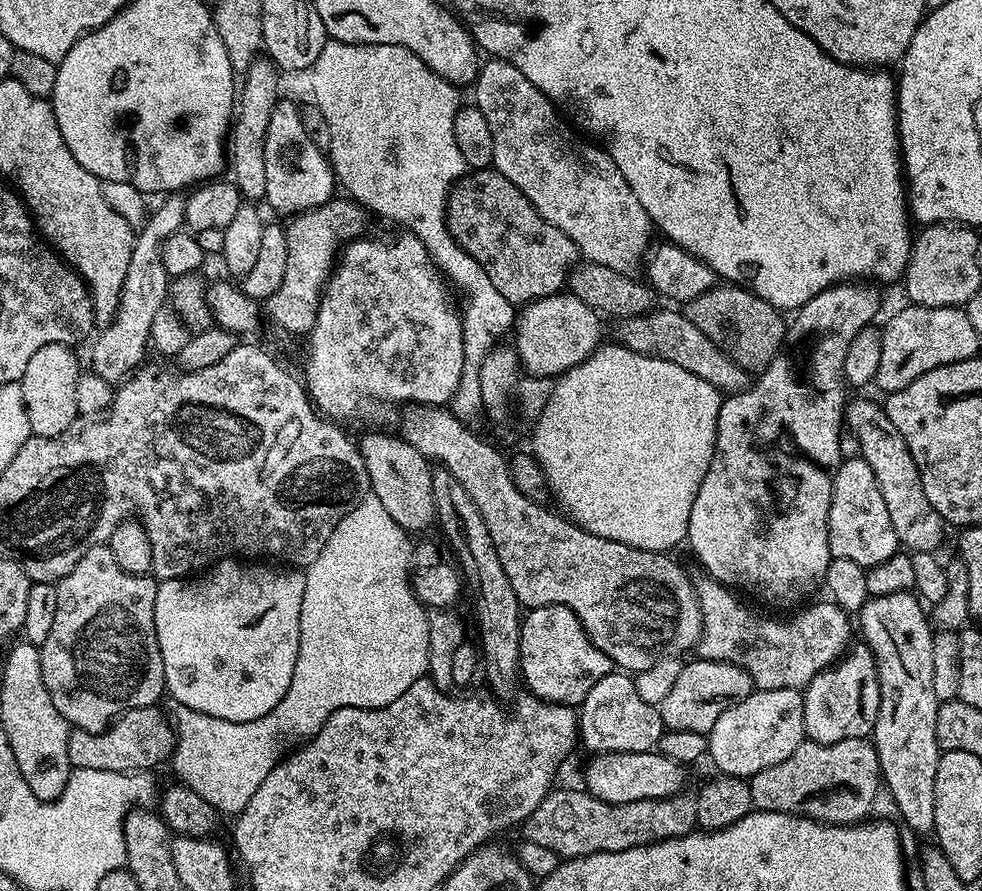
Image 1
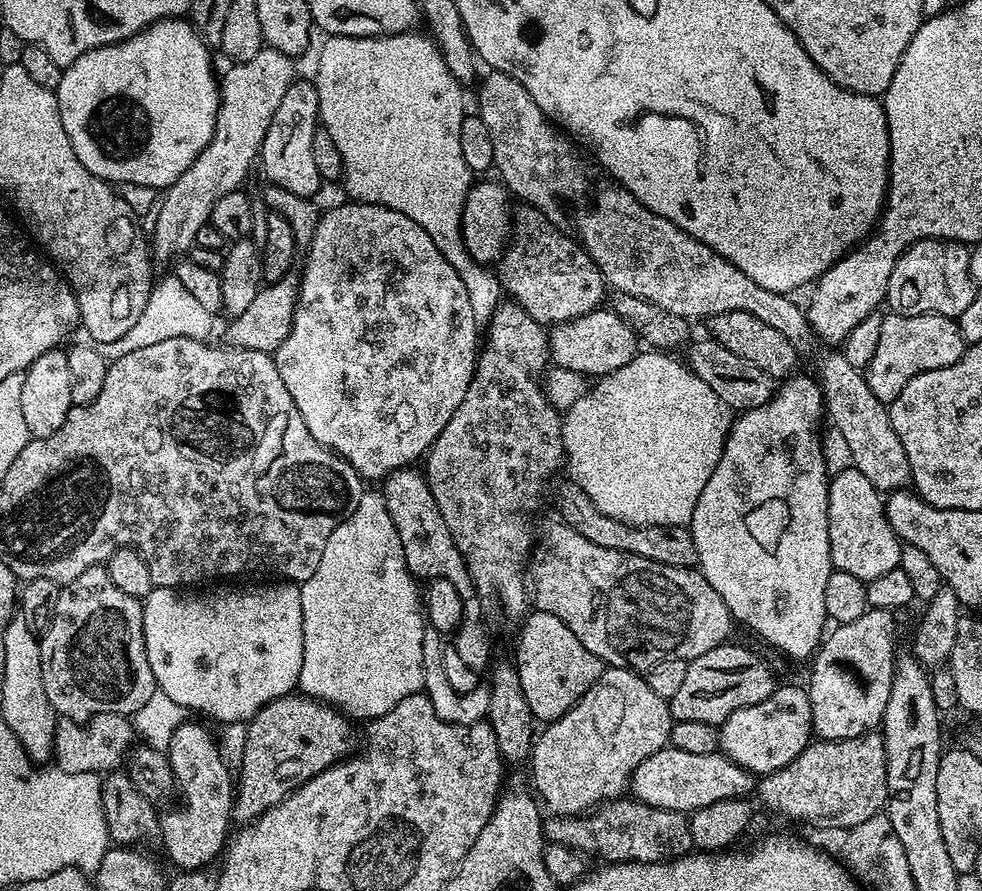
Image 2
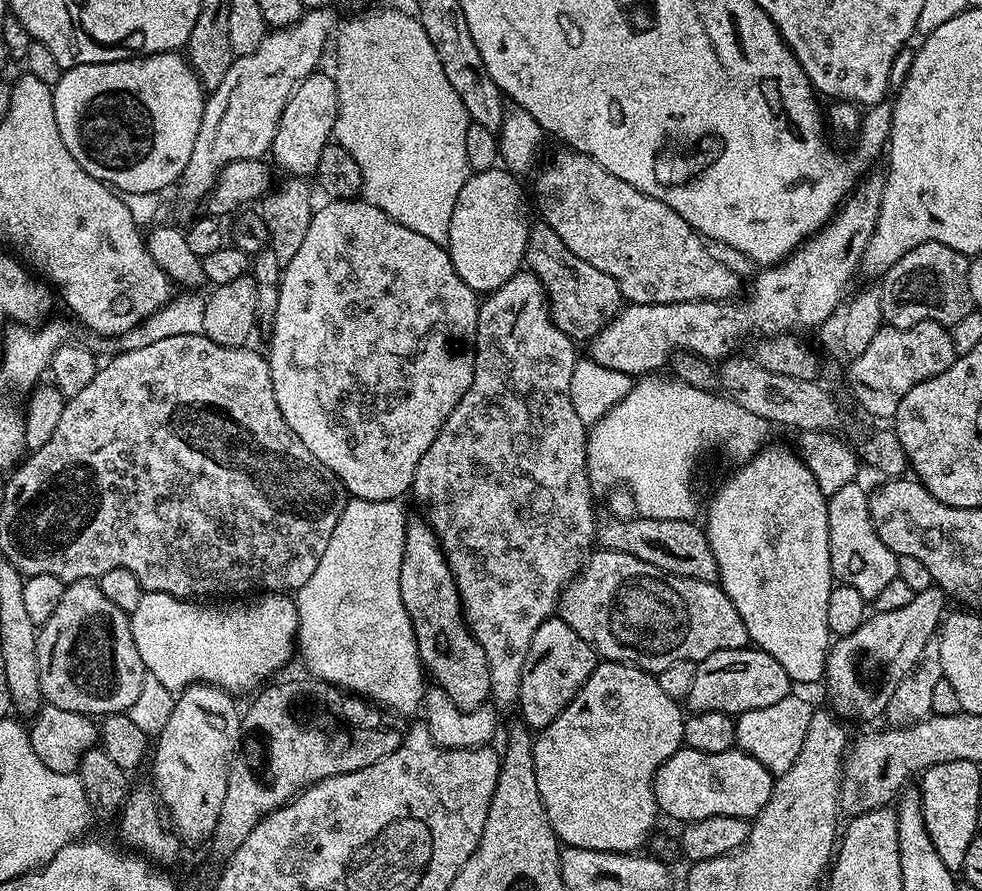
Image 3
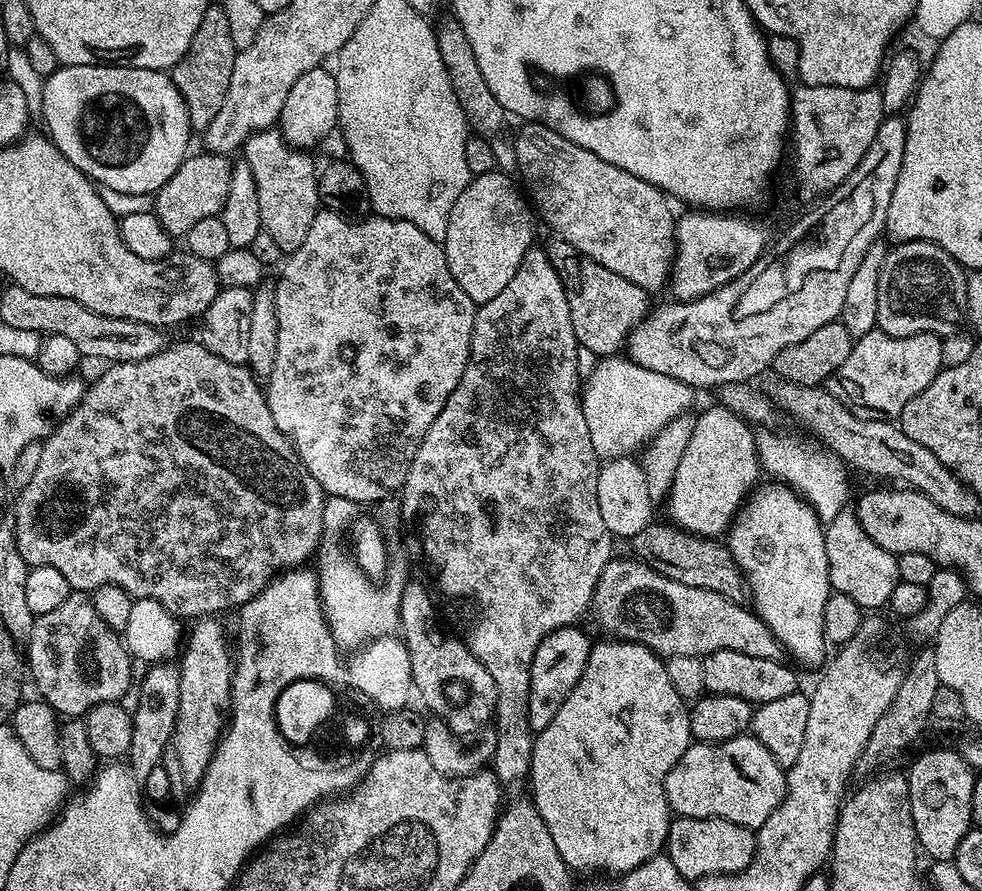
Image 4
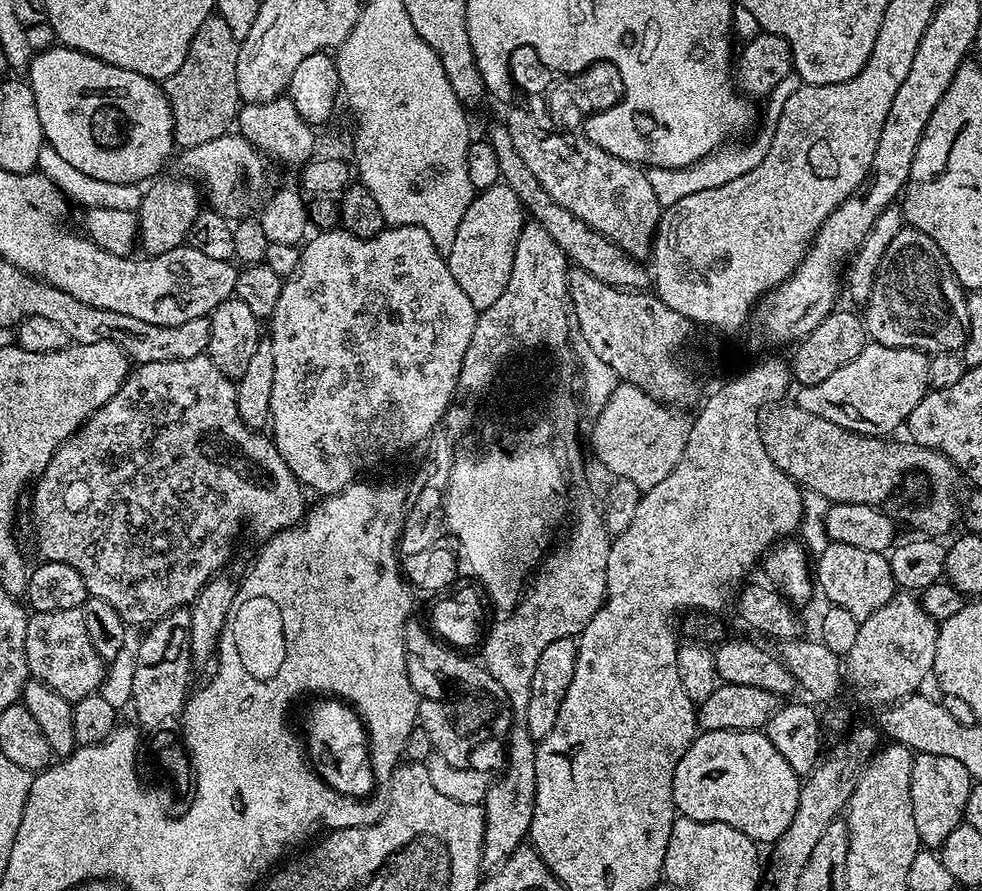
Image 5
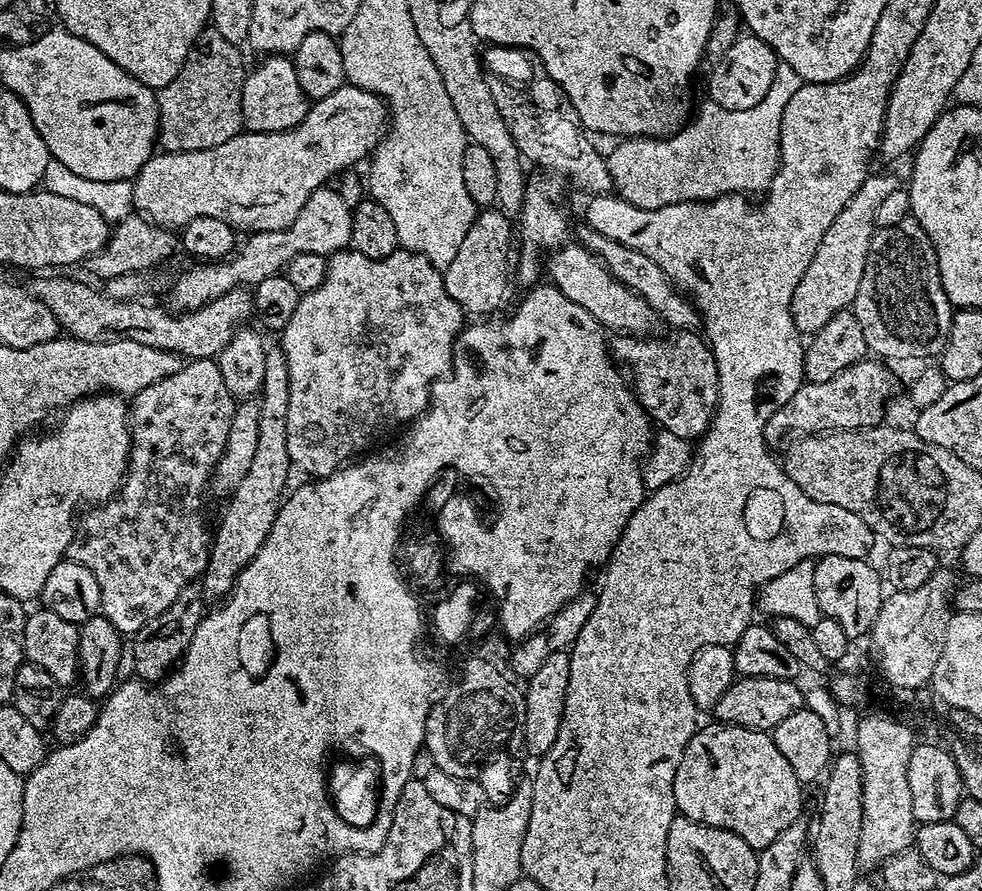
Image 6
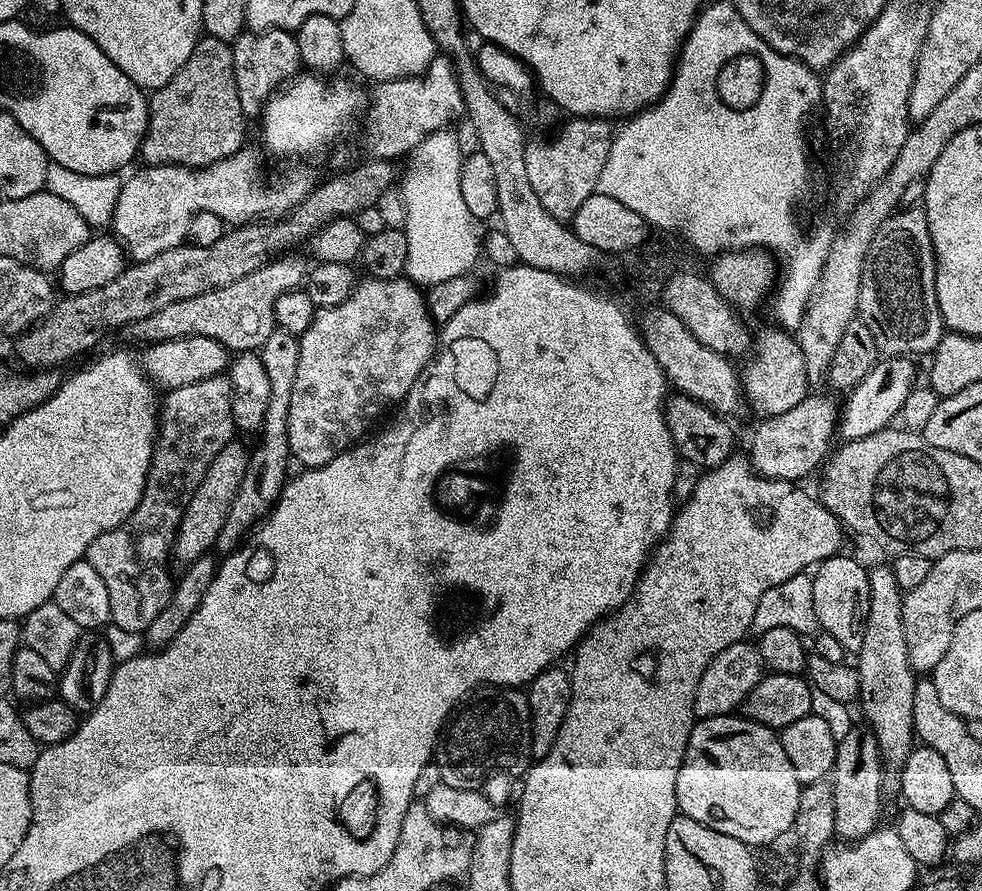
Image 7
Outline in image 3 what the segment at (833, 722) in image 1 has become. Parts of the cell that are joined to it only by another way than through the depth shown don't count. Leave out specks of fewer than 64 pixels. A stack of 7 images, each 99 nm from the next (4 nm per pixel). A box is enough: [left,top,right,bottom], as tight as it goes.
[823,587,946,721]

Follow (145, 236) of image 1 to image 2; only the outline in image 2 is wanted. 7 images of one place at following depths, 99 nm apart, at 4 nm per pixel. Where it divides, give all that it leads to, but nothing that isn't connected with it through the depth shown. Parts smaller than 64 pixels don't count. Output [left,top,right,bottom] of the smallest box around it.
[150,46,293,261]

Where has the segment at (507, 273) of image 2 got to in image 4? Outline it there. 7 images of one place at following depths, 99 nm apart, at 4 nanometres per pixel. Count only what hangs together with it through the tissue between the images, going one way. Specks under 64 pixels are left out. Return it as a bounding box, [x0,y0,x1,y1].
[546,238,650,358]

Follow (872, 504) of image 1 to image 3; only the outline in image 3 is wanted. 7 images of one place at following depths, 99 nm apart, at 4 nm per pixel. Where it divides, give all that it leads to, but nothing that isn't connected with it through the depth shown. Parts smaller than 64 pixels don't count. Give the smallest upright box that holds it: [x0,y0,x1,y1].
[828,482,898,602]

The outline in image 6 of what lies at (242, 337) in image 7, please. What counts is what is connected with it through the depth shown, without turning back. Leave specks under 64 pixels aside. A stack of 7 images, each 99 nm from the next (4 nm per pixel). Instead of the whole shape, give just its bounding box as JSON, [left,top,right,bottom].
[30,274,254,360]

